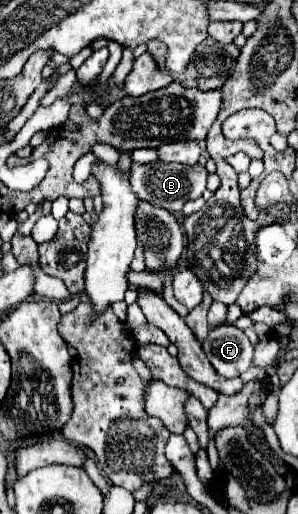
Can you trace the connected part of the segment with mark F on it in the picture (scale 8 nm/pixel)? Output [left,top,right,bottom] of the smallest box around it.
[202,325,252,379]

